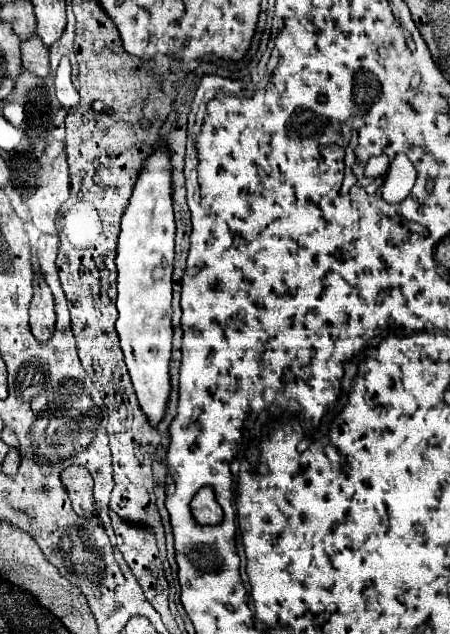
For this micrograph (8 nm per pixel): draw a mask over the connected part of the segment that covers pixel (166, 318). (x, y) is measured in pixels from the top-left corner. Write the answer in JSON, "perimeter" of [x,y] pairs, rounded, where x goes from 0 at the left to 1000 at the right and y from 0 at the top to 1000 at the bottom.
{"perimeter":[[[349,232],[304,279],[304,292],[269,349],[269,371],[256,409],[264,424],[260,525],[269,535],[269,554],[278,560],[278,576],[309,642],[340,674],[367,658],[380,620],[380,431],[389,386],[389,342],[380,304],[384,298],[376,238],[367,232]]]}

